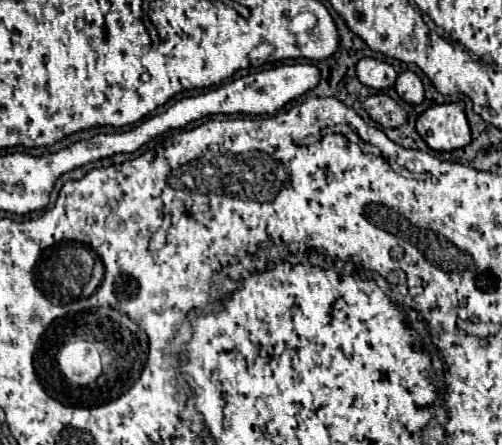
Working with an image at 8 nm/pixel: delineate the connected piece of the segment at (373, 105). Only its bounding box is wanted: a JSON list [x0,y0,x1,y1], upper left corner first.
[364,95,406,127]

